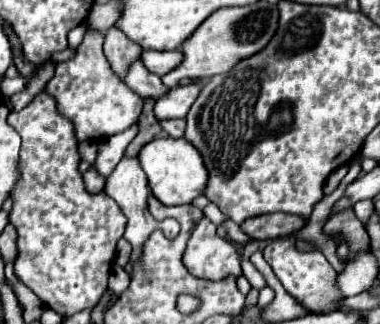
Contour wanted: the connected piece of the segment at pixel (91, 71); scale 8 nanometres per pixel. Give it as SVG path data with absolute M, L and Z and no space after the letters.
M87 32L81 46L77 48L75 58L67 62L59 62L55 66L55 74L45 88L55 100L61 114L65 114L73 126L77 140L99 140L113 134L119 134L133 124L139 122L143 100L129 90L111 70L109 62L103 54L103 34Z

